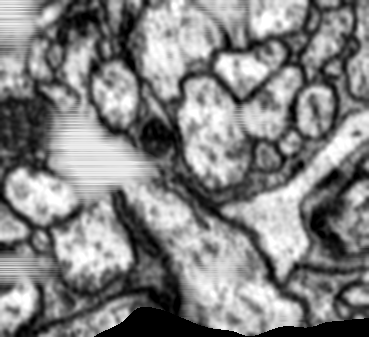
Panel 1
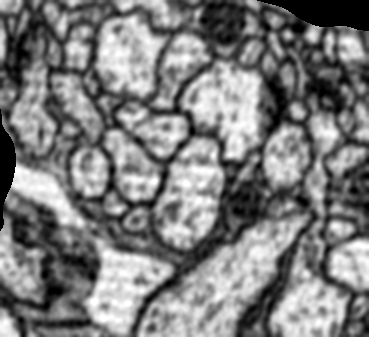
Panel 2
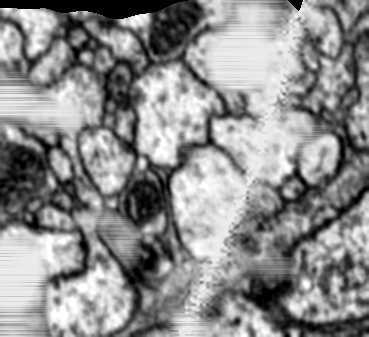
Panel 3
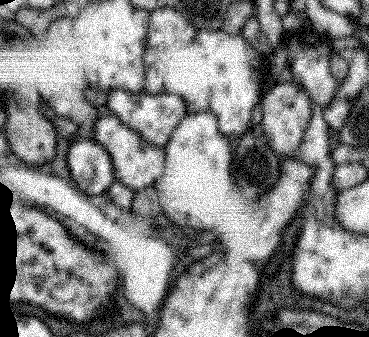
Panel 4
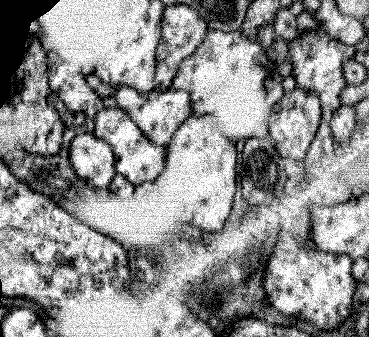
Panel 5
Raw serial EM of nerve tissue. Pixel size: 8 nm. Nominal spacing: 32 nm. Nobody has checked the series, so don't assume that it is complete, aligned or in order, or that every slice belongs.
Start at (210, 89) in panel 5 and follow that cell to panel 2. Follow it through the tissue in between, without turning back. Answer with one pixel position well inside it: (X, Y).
(233, 104)

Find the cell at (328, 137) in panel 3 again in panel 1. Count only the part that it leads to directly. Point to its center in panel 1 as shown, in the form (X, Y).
(315, 110)

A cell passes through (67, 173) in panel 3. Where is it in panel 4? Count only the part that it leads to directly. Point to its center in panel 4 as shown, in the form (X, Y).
(334, 115)

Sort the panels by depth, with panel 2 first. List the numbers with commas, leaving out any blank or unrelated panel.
2, 1, 4, 5, 3

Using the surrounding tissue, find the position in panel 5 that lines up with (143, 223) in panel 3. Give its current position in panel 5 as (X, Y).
(264, 192)

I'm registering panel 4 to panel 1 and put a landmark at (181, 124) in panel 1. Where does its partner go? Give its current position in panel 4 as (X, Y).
(227, 157)

